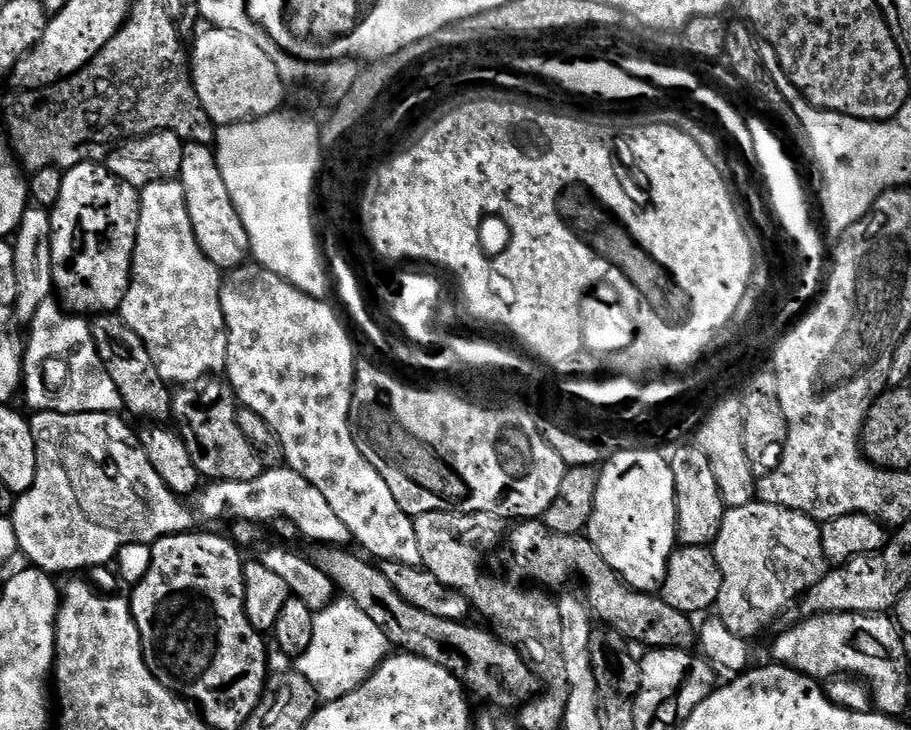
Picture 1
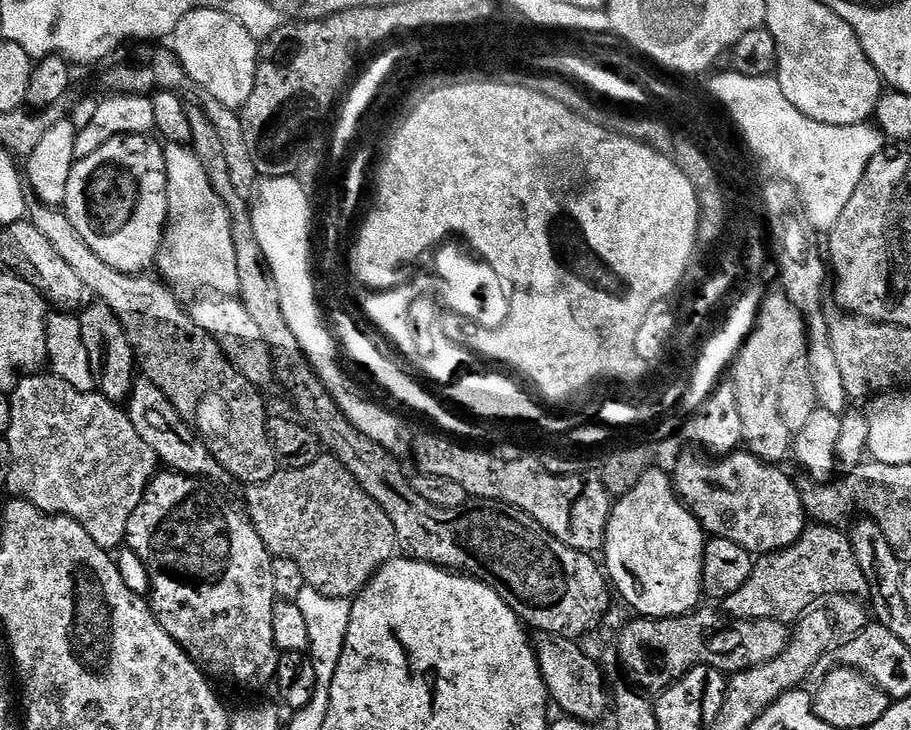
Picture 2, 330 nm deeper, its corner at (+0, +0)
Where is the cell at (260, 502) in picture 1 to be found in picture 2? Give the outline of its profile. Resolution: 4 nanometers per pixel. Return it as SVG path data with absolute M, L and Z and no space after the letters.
M44 374L25 375L20 385L10 393L12 417L6 439L11 464L7 491L12 491L13 497L29 500L38 506L38 510L52 516L69 516L78 521L98 546L119 549L128 534L130 514L138 510L138 502L142 502L148 483L157 475L158 461L154 450L138 438L138 430L134 430L128 421L128 413L123 407L107 400L96 390L79 392L58 375L40 375Z

